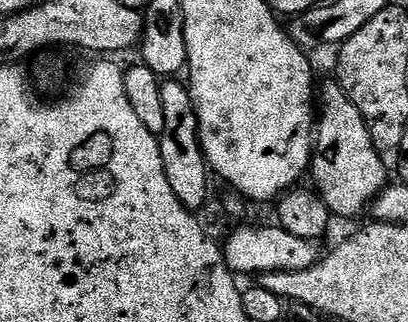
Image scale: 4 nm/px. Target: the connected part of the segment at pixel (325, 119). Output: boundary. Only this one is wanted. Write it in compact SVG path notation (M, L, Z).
M330 82L330 84L321 85L320 88L320 115L316 120L316 135L314 138L314 155L312 157L312 177L314 176L314 184L313 187L316 189L318 197L322 199L325 204L328 206L328 210L330 211L331 217L338 218L338 216L343 216L344 219L350 220L353 216L358 216L362 211L369 209L371 205L374 203L374 199L384 191L388 186L388 179L386 180L386 164L384 161L383 153L378 151L378 147L374 145L372 142L372 138L370 137L370 131L368 130L368 126L364 122L364 118L360 114L360 110L356 110L356 106L353 102L348 98L348 94L345 90L339 86L336 82Z

